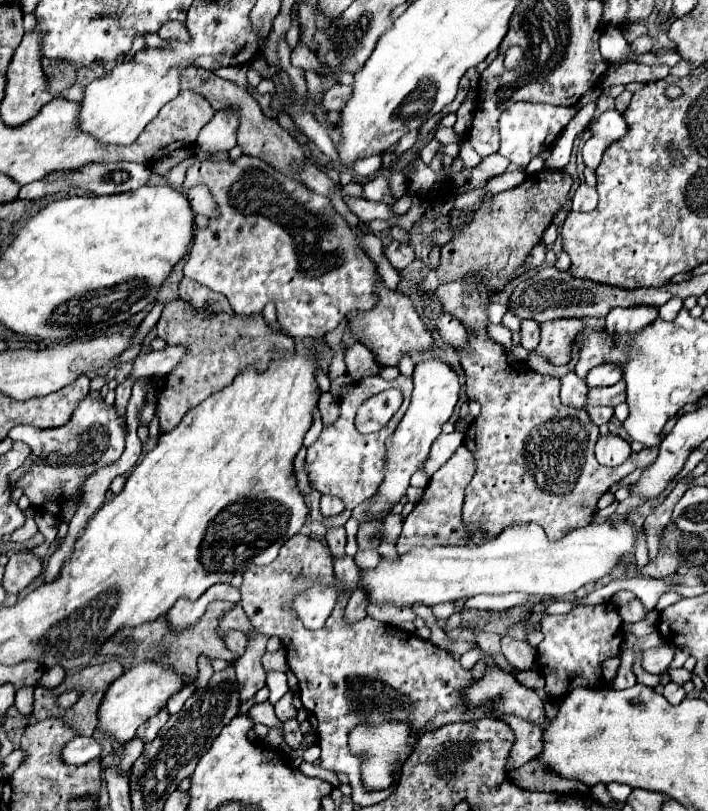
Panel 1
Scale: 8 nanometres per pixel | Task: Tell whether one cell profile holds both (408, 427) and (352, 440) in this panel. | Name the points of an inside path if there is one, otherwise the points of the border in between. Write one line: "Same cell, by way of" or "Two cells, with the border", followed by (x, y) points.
Two cells, with the border (371, 499), (376, 494), (377, 488), (381, 485), (385, 475), (385, 442), (395, 432), (409, 407), (413, 387), (412, 377)

